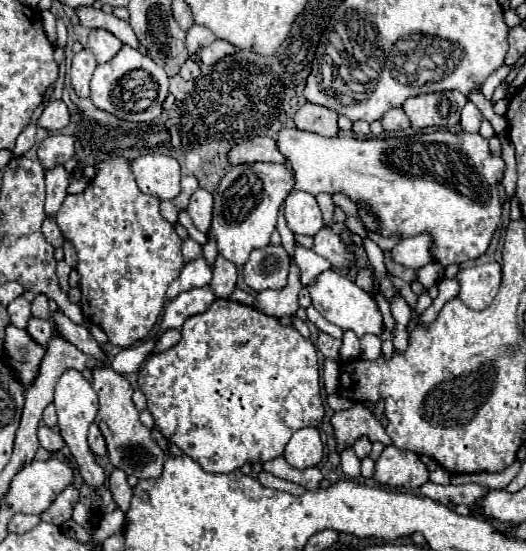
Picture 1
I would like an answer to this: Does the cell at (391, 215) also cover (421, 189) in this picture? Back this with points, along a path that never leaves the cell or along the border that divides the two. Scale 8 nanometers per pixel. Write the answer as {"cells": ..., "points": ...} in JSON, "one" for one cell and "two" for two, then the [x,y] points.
{"cells":"one","points":[[398,195]]}

